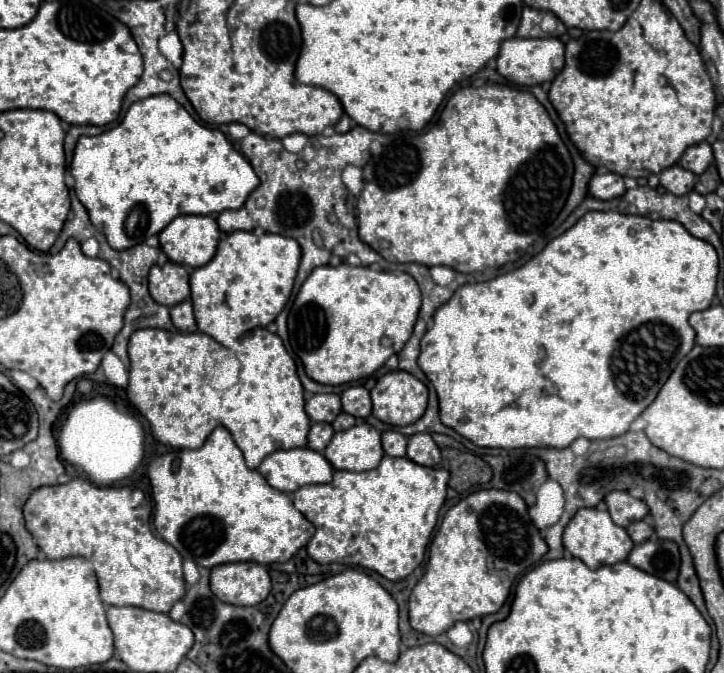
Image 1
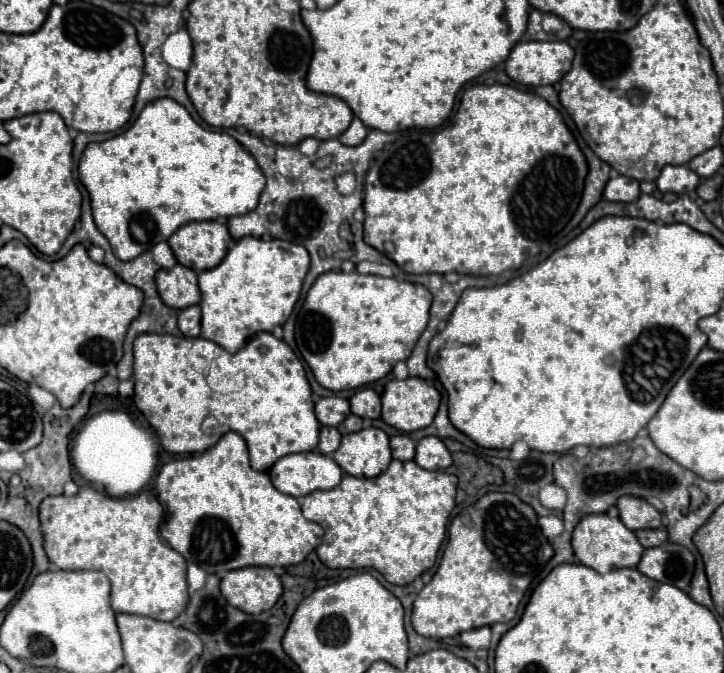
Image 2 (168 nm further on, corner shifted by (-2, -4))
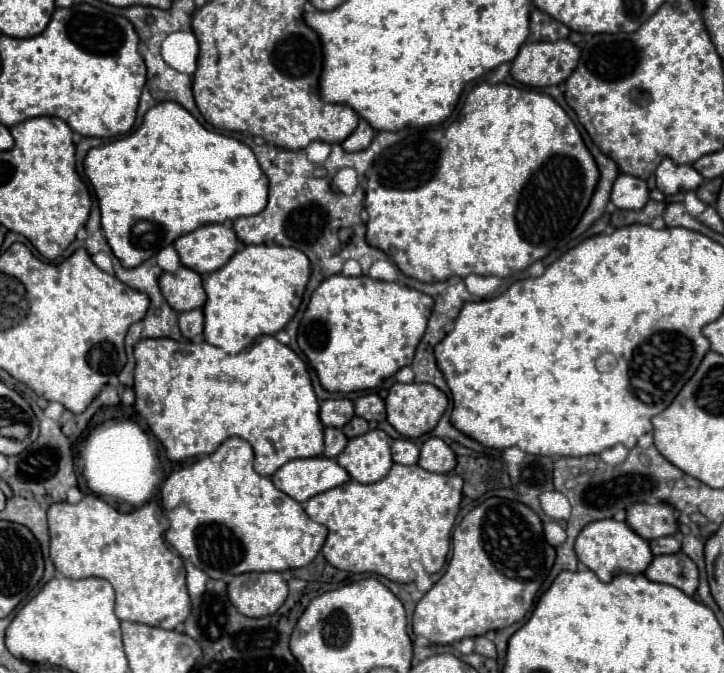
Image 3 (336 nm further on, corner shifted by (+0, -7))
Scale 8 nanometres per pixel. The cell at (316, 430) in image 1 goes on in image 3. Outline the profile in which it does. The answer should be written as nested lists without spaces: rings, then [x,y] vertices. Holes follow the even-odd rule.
[[[325,428],[325,450],[323,456],[337,458],[347,444],[347,436],[339,428]]]

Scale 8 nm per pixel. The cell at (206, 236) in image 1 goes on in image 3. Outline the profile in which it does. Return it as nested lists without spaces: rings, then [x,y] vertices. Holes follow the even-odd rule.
[[[207,224],[179,236],[173,248],[177,250],[183,266],[199,274],[209,274],[227,264],[237,250],[237,244],[237,234],[229,224]]]

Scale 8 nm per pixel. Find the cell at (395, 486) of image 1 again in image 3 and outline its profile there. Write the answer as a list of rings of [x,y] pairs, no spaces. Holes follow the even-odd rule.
[[[393,464],[389,474],[375,484],[359,484],[355,480],[349,480],[343,486],[313,496],[303,504],[303,508],[313,522],[323,524],[329,530],[321,552],[331,566],[357,574],[375,572],[393,582],[407,584],[415,580],[416,566],[428,574],[435,574],[445,566],[445,558],[449,552],[449,536],[461,504],[461,486],[461,476],[433,474],[417,464]]]

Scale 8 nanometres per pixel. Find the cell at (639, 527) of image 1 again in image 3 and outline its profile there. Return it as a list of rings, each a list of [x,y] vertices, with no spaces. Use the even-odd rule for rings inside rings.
[[[663,536],[663,538],[655,538],[649,540],[649,548],[651,552],[657,554],[669,554],[669,552],[679,552],[681,550],[681,542],[675,536]]]

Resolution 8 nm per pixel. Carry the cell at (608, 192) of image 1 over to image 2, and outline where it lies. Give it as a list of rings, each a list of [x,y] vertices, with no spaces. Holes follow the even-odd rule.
[[[619,175],[611,179],[603,191],[603,197],[609,201],[621,201],[621,203],[631,203],[639,199],[639,181],[629,179],[625,175]]]

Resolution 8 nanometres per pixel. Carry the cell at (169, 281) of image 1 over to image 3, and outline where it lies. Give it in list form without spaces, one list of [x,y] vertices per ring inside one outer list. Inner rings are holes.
[[[185,266],[177,272],[163,272],[159,278],[159,288],[169,302],[169,306],[177,312],[187,312],[201,308],[205,304],[205,290],[201,286],[201,276]]]

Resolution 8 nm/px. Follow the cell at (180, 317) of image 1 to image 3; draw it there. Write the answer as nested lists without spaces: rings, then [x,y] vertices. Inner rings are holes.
[[[195,308],[189,312],[181,312],[179,314],[179,328],[187,340],[193,340],[195,336],[199,336],[203,332],[203,310]]]

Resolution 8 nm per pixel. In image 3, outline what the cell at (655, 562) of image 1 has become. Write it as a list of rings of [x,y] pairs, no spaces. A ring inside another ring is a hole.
[[[683,552],[653,556],[645,576],[653,582],[663,582],[683,590],[687,596],[693,596],[699,584],[699,572],[695,562]]]

